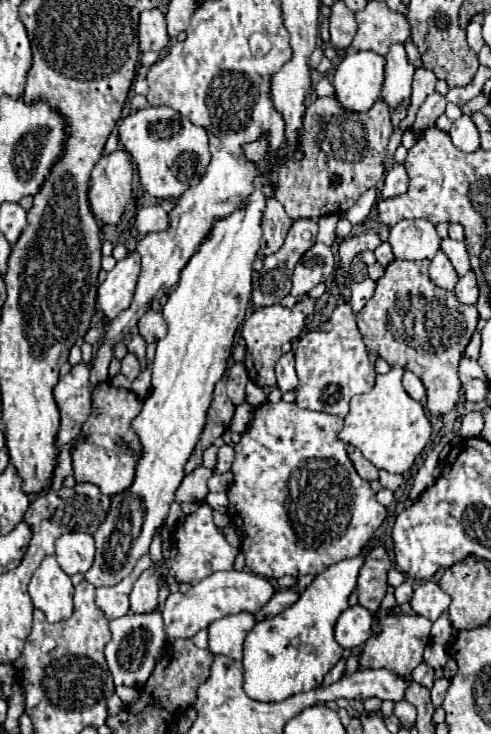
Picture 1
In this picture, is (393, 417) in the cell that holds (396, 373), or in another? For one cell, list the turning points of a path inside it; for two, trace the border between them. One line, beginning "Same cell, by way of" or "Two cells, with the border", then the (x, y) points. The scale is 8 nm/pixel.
Same cell, by way of (394, 395)

